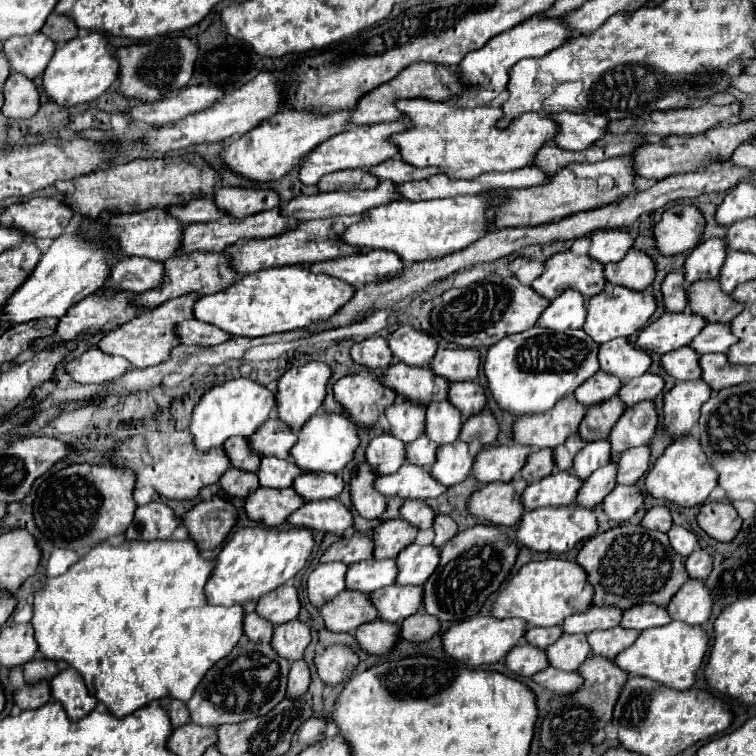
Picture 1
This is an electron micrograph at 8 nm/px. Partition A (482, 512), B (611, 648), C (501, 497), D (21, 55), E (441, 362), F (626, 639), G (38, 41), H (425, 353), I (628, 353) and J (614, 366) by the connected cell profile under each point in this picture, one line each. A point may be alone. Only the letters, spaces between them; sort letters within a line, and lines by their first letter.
A C
B F
D G
E
H
I J

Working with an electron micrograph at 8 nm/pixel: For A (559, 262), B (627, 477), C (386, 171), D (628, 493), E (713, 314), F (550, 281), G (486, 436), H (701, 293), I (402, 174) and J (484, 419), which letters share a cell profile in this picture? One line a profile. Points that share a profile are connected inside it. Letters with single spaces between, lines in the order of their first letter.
A F
B
C I
D
E H
G J

